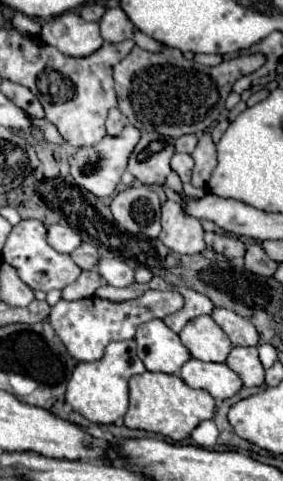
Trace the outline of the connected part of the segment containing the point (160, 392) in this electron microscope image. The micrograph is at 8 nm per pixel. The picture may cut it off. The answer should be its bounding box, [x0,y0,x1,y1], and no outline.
[125,371,215,441]

